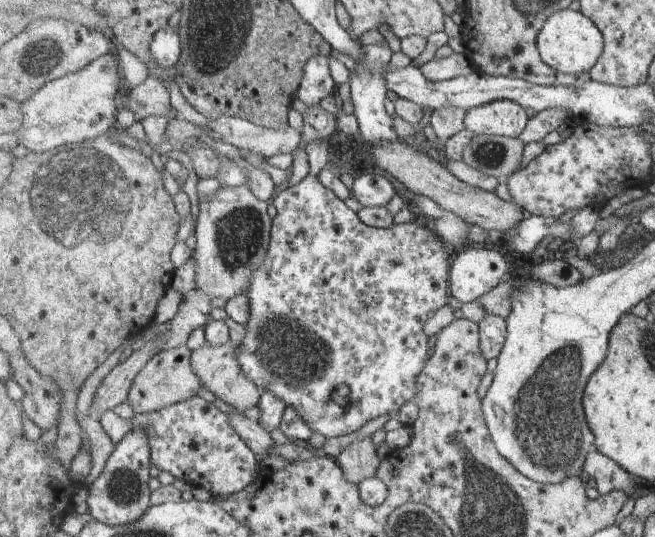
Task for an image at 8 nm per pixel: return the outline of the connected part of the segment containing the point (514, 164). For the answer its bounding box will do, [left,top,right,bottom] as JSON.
[461,135,525,181]

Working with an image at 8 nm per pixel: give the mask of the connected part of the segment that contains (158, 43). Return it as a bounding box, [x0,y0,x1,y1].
[149,24,181,68]

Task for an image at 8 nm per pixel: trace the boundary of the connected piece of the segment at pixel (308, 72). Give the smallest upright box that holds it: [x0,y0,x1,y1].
[298,54,337,107]

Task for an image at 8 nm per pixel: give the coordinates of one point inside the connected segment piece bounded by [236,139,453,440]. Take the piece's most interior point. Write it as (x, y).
(338, 309)

